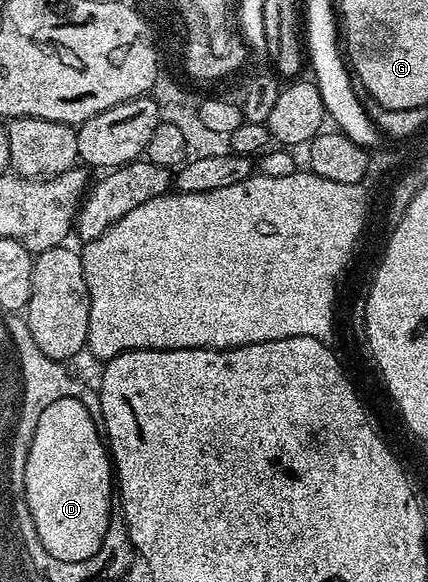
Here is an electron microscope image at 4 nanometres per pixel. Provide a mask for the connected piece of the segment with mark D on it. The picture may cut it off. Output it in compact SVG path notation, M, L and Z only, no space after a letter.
M61 404L56 408L52 407L48 414L43 414L43 423L41 428L35 433L35 446L31 446L31 462L27 462L27 483L23 486L27 490L24 498L31 498L31 510L35 510L35 527L37 536L44 545L45 551L50 556L55 556L57 560L66 560L66 558L84 558L95 553L95 546L99 546L99 538L103 538L103 522L107 522L107 485L113 481L113 463L110 457L105 456L105 446L102 441L95 442L95 432L97 426L93 420L85 420L83 406L77 404Z

